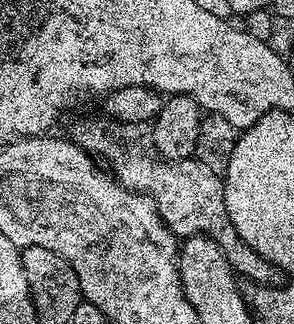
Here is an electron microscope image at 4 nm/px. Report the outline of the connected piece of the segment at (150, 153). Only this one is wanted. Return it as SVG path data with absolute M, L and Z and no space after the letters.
M110 117L102 118L83 119L73 124L69 132L71 142L102 160L124 187L150 195L159 216L177 237L209 237L217 249L225 253L225 261L229 261L236 276L260 285L276 282L275 268L263 260L261 253L245 245L245 241L241 241L241 233L233 229L233 221L229 221L229 209L225 209L225 189L220 175L213 173L213 169L205 169L205 165L201 165L194 157L181 161L162 159L151 140L150 122L129 124Z

